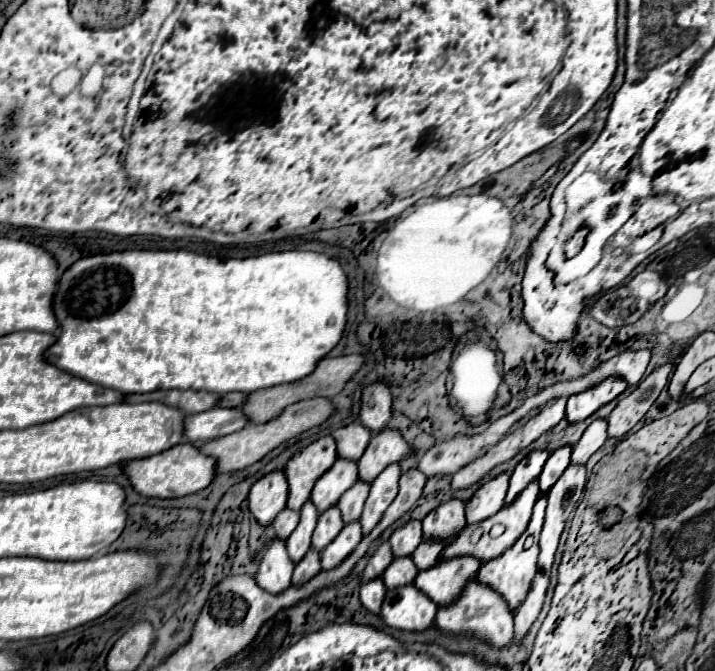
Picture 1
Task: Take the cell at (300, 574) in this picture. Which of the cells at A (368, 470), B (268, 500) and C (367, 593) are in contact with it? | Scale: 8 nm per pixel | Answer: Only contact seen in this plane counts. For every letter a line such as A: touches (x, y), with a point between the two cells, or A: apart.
A: apart
B: apart
C: apart

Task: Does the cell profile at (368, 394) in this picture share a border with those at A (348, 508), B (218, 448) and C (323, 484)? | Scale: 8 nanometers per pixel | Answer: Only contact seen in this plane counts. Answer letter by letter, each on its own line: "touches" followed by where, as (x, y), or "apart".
A: apart
B: apart
C: apart

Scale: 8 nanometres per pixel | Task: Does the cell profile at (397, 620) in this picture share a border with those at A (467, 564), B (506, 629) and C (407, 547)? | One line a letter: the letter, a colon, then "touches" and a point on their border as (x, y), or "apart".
A: touches (426, 593)
B: touches (435, 614)
C: apart

